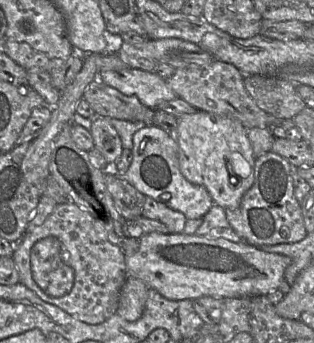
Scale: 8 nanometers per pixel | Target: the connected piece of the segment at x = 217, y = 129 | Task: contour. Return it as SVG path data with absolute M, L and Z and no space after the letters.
M197 110L178 117L175 140L182 175L192 184L205 187L218 206L236 209L254 182L256 158L247 129L236 119Z

